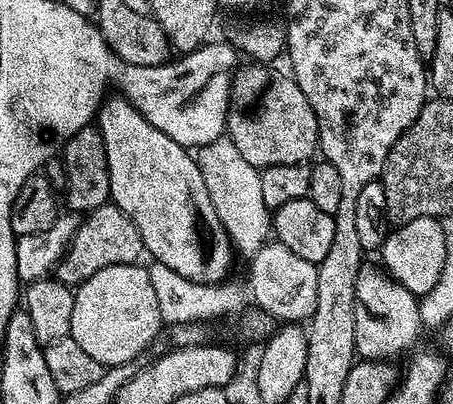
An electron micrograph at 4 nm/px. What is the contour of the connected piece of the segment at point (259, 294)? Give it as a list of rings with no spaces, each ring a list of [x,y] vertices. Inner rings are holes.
[[[268,241],[248,260],[249,263],[249,291],[247,287],[247,295],[253,298],[252,306],[259,311],[265,311],[272,316],[275,321],[284,321],[286,324],[293,325],[298,321],[308,321],[312,319],[315,313],[315,297],[317,296],[317,264],[311,261],[303,261],[303,257],[295,257],[295,253],[291,253],[291,249],[287,249],[287,245],[276,241]]]

